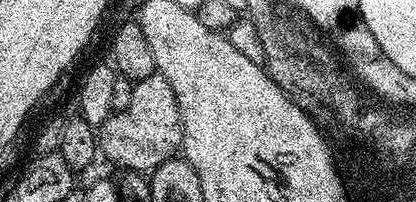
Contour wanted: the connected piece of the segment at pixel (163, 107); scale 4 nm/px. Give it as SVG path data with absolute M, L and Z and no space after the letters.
M157 73L137 80L134 84L132 101L122 111L114 111L100 128L100 151L118 167L127 167L130 173L149 173L164 161L175 158L182 146L182 110L178 108L176 93L163 75Z

